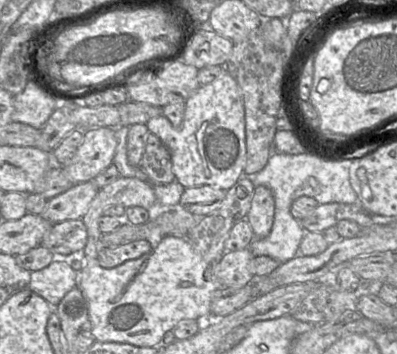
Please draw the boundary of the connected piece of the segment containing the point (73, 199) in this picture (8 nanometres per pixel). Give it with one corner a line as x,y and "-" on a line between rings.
94,180
74,184
67,191
48,199
41,215
52,224
82,219
98,191

